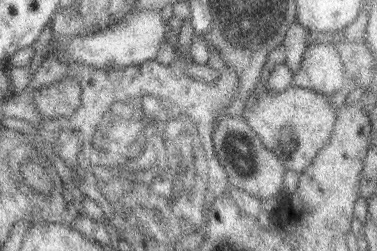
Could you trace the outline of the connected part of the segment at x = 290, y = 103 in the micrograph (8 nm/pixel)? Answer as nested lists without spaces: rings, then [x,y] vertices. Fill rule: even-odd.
[[[290,85],[281,92],[259,93],[242,117],[262,145],[279,157],[283,168],[299,174],[329,140],[336,114],[330,108],[328,96]]]

